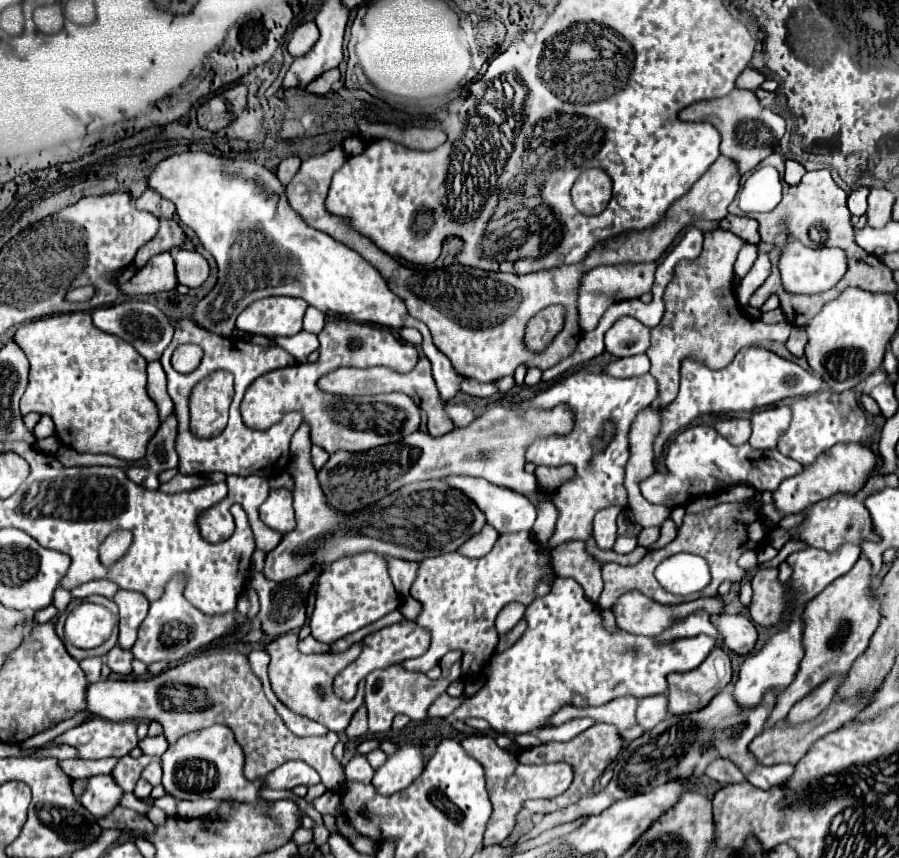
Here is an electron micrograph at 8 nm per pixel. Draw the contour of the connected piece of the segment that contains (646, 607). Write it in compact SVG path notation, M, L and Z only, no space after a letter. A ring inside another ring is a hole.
M627 591L611 607L619 629L645 637L655 637L655 633L661 633L663 629L667 629L667 625L671 625L671 617L685 617L695 609L705 609L713 615L723 611L723 603L719 597L709 597L669 607L651 601L639 591Z

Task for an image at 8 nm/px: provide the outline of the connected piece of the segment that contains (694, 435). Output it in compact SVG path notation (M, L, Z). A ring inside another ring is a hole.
M705 425L679 431L663 453L663 467L663 471L657 471L641 481L641 493L649 503L665 505L669 509L685 507L693 495L693 499L721 495L739 483L745 483L757 491L775 491L783 477L793 477L799 469L803 469L799 463L783 457L775 449L757 451L749 443L731 445L727 439L719 437L715 429Z

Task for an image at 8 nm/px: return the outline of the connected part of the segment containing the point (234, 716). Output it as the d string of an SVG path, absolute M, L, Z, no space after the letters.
M205 651L189 657L187 661L151 677L151 679L105 679L87 685L85 709L91 715L125 721L125 719L149 719L159 721L165 729L169 743L175 743L181 735L189 731L199 731L215 723L227 725L235 741L245 753L245 775L249 779L263 777L275 771L285 761L297 759L313 767L321 783L329 791L337 791L345 781L341 763L333 755L333 747L339 741L337 733L329 731L319 737L295 737L283 723L275 707L267 701L259 677L251 671L249 659L237 651Z

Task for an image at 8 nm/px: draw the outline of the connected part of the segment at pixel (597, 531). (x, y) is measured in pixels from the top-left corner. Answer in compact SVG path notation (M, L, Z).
M612 506L600 510L593 520L593 537L602 550L612 550L617 537L616 520L620 510Z

